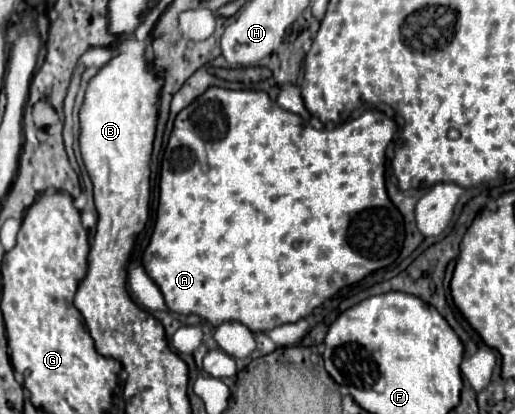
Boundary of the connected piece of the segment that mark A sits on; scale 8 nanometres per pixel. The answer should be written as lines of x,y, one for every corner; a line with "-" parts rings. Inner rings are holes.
221,87
207,89
177,115
173,137
169,139
165,157
161,161
157,223
149,247
143,253
143,267
147,275
159,285
169,311
181,315
195,313
215,327
227,321
239,321
253,333
265,333
279,325
305,319
325,299
337,295
339,289
353,285
365,279
369,273
395,263
405,241
403,217
391,203
385,189
385,149
391,143
395,131
397,123
381,111
365,111
357,119
333,129
315,129
307,125
299,115
283,111
265,91
231,91
-
179,129
183,129
183,133
191,133
185,135
187,141
181,141
181,137
177,135

